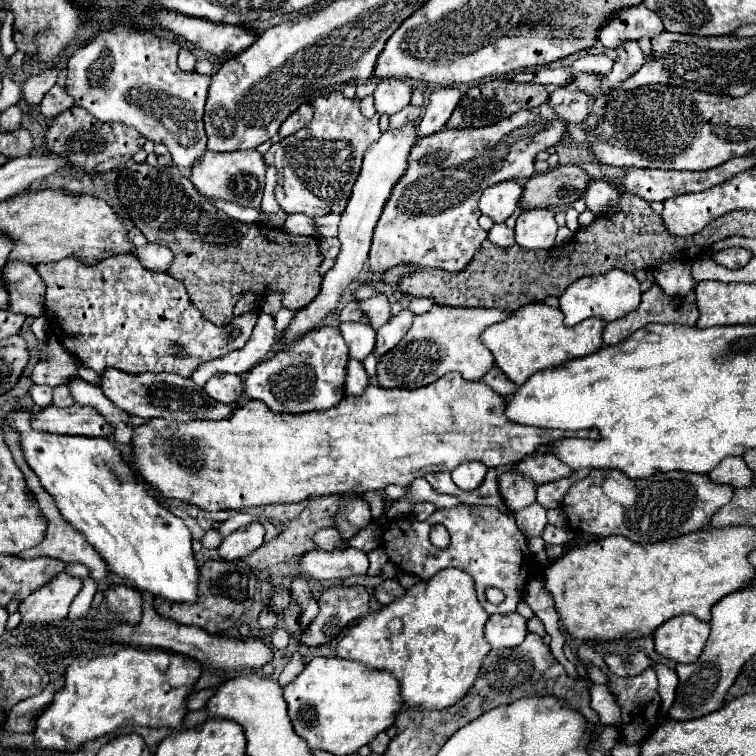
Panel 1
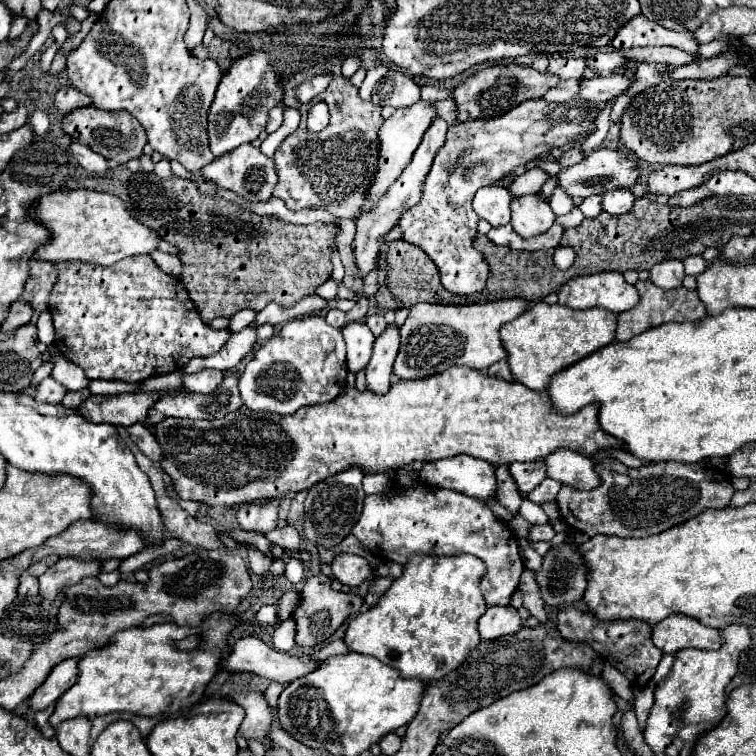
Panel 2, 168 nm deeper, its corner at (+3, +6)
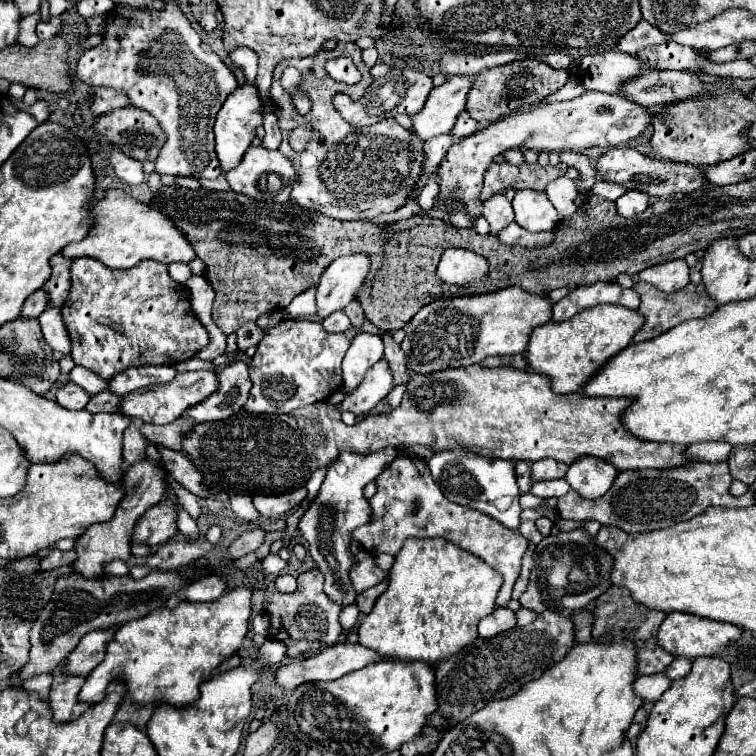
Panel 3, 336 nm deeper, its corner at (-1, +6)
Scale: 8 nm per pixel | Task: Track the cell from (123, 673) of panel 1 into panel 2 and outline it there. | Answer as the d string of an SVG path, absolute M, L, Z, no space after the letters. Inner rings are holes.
M214 614L214 618L210 618L206 626L198 626L198 630L194 630L192 626L178 626L167 622L120 630L118 634L114 634L114 638L110 638L106 646L102 646L102 650L92 650L90 654L80 658L78 682L60 696L56 710L50 716L50 724L58 726L62 720L68 720L68 718L76 718L76 716L94 718L108 712L132 712L140 716L170 716L166 712L180 712L184 708L194 706L202 698L212 676L218 672L220 662L228 650L228 644L226 644L228 634L236 626L238 626L238 618L234 614ZM188 636L198 636L200 644L194 650L176 648L176 644Z

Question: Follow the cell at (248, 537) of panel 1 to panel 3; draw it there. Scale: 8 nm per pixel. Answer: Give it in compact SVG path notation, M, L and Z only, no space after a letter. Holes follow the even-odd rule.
M306 488L294 490L290 494L280 494L280 496L254 496L252 502L262 518L276 520L282 518L286 512L294 510L304 498L306 498Z

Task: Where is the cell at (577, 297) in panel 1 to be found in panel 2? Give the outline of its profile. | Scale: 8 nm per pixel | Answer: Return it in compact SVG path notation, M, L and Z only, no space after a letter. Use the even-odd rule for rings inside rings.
M602 272L592 276L578 276L574 284L566 284L558 292L558 304L574 310L602 306L610 312L624 312L638 304L638 292L626 284L618 272Z

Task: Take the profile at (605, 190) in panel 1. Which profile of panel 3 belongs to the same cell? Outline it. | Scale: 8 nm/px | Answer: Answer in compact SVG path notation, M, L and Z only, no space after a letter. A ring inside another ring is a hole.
M628 190L626 194L622 194L618 200L616 200L616 210L620 216L636 216L640 212L644 212L650 204L650 196L644 194L644 192L638 192L638 190Z

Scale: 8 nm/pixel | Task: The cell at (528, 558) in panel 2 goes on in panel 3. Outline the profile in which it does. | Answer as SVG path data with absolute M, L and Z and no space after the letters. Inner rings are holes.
M446 450L444 454L434 454L428 462L434 482L442 490L442 494L456 504L480 510L498 522L502 522L512 532L520 532L520 490L516 486L514 462L506 460L482 460L468 450Z

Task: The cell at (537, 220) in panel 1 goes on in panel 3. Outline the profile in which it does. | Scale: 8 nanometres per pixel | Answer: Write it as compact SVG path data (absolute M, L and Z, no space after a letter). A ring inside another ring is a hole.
M534 190L516 192L512 206L514 206L516 222L528 232L550 230L558 224L556 208L550 204L544 192L534 192Z

